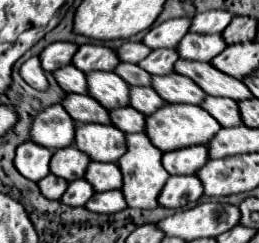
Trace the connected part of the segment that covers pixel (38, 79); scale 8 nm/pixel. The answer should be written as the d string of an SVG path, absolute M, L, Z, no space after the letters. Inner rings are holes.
M31 56L29 60L23 62L21 66L21 76L23 80L33 86L35 90L47 90L47 78L45 78L45 70L41 68L41 60L39 56Z

